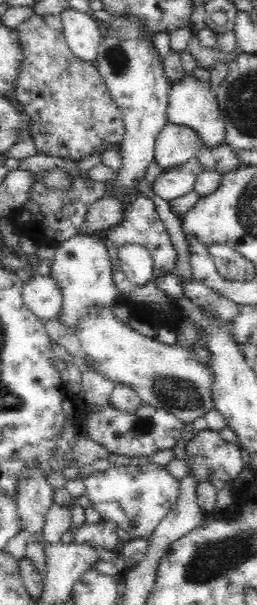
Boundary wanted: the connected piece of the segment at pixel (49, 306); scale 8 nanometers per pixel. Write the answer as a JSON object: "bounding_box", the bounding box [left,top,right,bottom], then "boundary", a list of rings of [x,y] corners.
{"bounding_box":[22,274,64,323],"boundary":[[[31,274],[23,285],[22,295],[24,305],[34,313],[38,321],[44,323],[61,319],[64,297],[51,275]]]}

